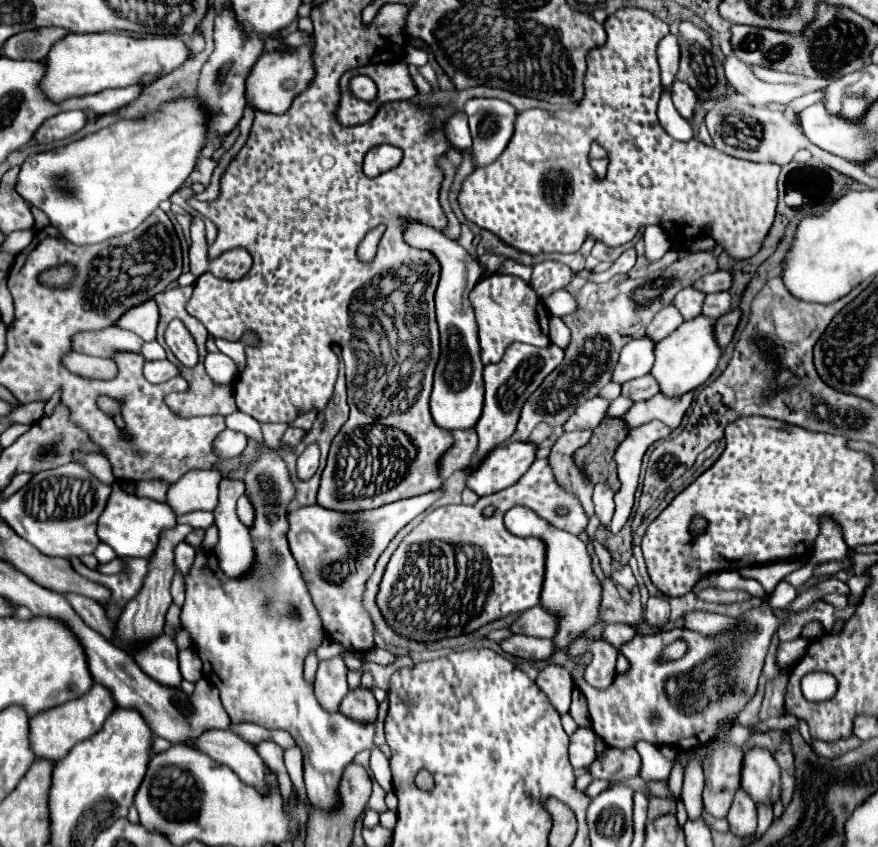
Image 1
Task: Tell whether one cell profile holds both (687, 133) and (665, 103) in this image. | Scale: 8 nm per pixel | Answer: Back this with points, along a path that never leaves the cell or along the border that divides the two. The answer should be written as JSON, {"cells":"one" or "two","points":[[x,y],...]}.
{"cells":"one","points":[[672,119]]}

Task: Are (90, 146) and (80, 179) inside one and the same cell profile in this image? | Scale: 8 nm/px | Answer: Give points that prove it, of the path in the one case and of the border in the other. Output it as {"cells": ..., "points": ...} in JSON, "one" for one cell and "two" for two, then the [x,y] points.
{"cells":"one","points":[[78,167]]}

